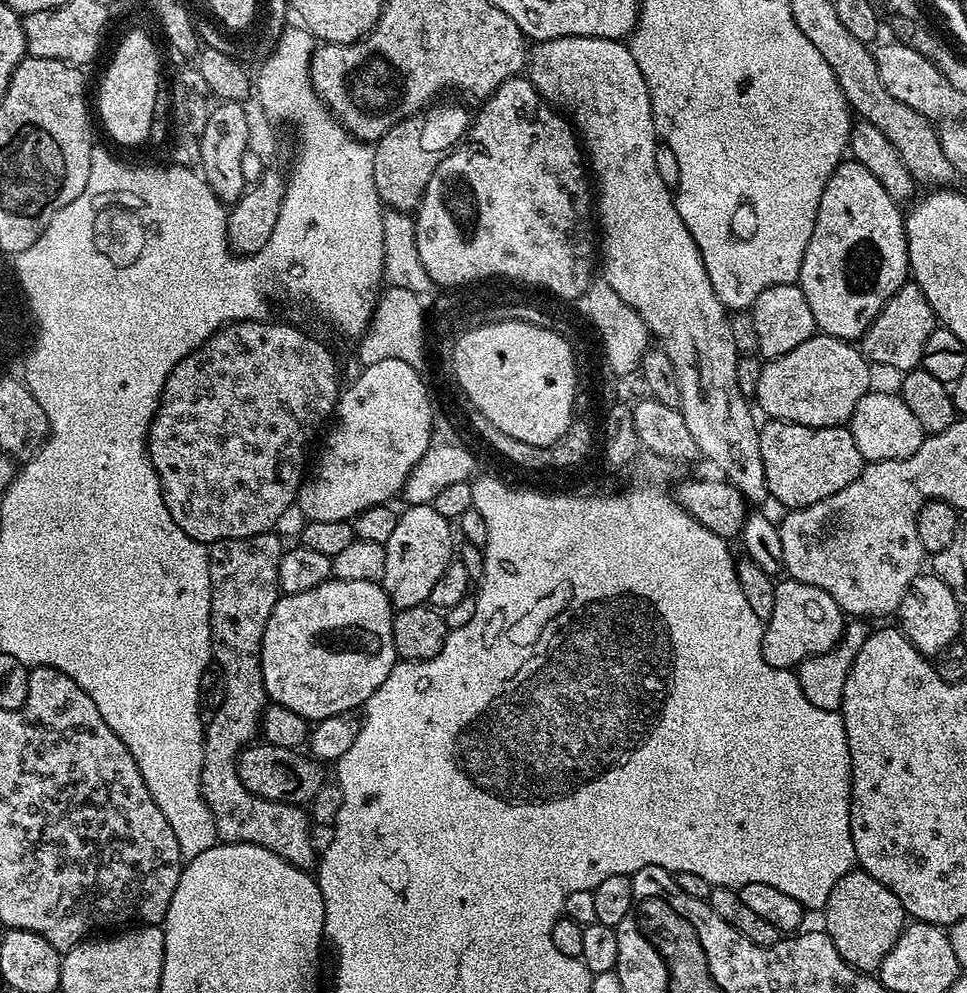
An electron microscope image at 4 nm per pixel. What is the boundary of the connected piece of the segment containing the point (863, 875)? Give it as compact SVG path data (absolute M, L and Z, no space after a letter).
M863 870L847 872L830 890L822 909L823 931L828 933L830 942L838 949L838 954L852 968L869 974L880 967L882 958L890 952L890 946L898 942L906 927L906 913L902 902L878 878Z

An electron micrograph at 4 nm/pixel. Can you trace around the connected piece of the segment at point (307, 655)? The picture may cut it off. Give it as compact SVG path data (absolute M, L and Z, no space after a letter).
M330 578L314 590L302 594L281 595L272 607L266 630L262 634L262 682L269 701L294 710L306 721L319 722L334 714L359 709L386 682L390 670L398 663L394 646L394 609L383 587L374 581Z

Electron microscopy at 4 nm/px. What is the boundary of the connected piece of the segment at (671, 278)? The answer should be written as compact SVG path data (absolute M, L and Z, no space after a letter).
M593 36L541 40L531 49L526 76L549 104L570 117L582 141L598 189L602 279L613 288L622 302L628 303L641 316L649 333L655 339L656 336L660 339L659 347L670 358L670 362L674 362L674 374L678 374L680 391L679 411L697 443L699 455L704 460L708 459L720 471L717 473L743 494L749 505L760 506L763 500L769 499L766 470L762 466L758 423L752 417L753 405L749 397L738 390L738 353L731 337L730 316L718 294L714 294L702 254L690 230L686 230L686 222L682 222L678 214L673 189L668 188L658 174L655 161L658 137L650 106L650 90L646 90L646 78L642 78L642 70L638 70L634 54L627 43Z

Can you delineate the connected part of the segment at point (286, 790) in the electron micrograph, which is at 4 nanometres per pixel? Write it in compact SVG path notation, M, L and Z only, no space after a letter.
M263 742L253 743L240 753L236 769L238 778L246 790L250 790L255 796L261 796L274 802L283 804L311 805L314 794L326 782L326 776L322 769L321 761L305 754L300 750L274 746Z

